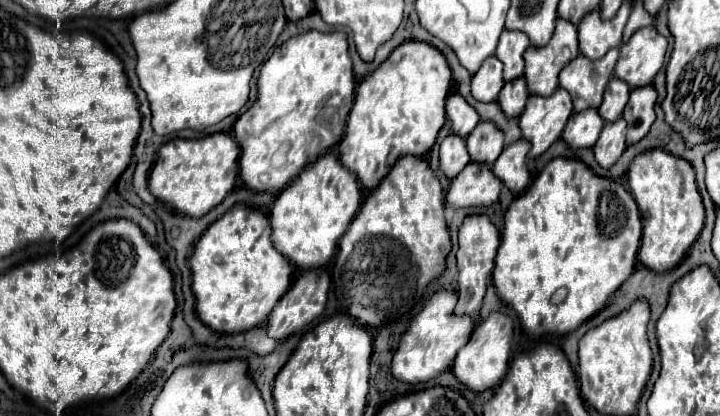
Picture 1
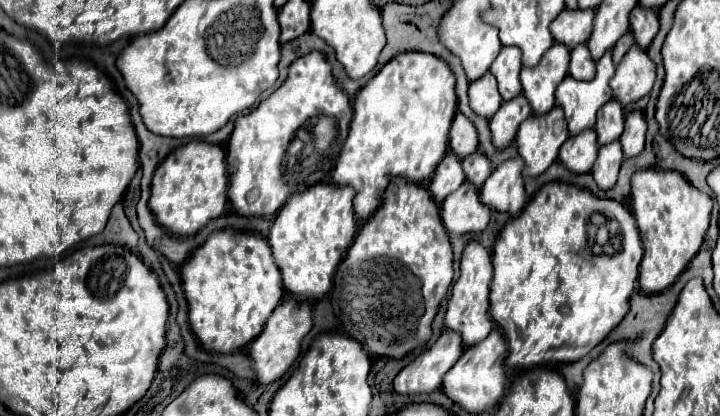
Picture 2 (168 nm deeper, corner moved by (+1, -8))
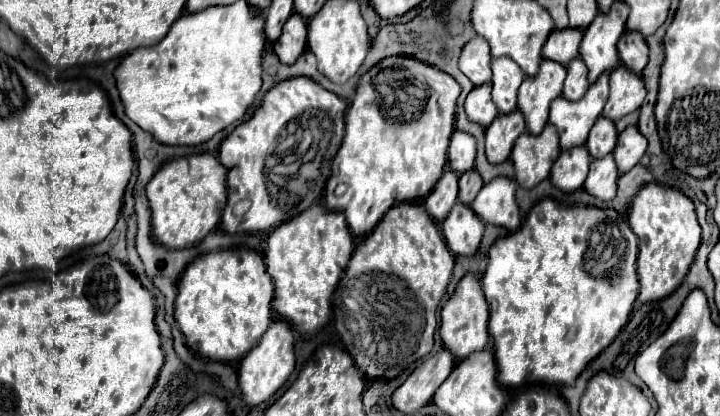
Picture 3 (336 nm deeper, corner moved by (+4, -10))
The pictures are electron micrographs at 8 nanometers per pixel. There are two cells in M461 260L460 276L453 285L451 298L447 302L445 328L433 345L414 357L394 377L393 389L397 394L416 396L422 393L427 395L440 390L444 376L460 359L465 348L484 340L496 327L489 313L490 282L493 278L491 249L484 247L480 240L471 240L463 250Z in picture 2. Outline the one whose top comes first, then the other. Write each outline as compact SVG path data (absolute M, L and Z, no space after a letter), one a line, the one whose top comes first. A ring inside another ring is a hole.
M471 240L466 244L460 262L460 276L452 288L452 295L447 302L445 314L445 328L453 329L462 336L465 348L488 337L496 327L491 319L490 309L490 282L493 278L493 264L491 249L484 247L480 240Z
M444 328L433 345L414 357L394 377L393 389L400 395L419 395L438 391L444 376L465 351L462 336Z

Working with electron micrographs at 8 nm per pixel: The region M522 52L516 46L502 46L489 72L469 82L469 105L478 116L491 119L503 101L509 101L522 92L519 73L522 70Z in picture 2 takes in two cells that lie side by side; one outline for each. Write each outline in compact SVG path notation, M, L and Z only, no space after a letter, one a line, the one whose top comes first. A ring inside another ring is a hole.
M502 46L501 51L490 66L489 73L494 75L498 91L503 101L509 101L522 92L519 73L522 70L522 52L516 46Z
M486 72L480 79L469 82L467 92L469 105L478 116L491 119L502 106L502 96L498 91L498 84L492 73Z

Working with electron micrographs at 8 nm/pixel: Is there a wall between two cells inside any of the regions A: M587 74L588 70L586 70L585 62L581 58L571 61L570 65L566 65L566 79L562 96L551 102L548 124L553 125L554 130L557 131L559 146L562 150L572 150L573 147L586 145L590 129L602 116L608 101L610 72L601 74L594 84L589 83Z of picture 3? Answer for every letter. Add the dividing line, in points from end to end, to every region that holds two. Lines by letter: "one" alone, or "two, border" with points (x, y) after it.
A: two, border (589, 83), (586, 91), (577, 100), (569, 100), (561, 96)

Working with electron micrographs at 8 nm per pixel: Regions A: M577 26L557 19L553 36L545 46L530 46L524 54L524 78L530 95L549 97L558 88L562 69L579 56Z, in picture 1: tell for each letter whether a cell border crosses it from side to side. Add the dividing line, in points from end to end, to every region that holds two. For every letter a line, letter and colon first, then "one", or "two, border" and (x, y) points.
A: one

